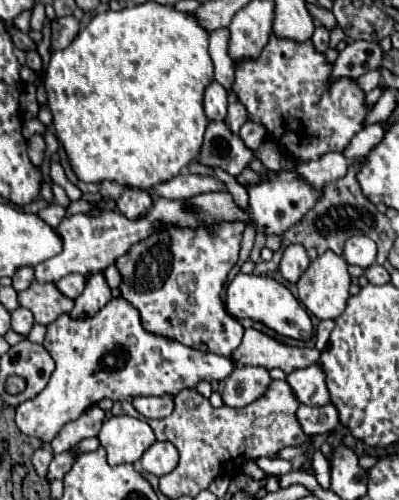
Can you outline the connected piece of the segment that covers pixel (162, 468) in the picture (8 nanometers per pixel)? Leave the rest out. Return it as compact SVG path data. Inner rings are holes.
M156 441L150 449L146 449L140 461L144 471L162 477L178 465L178 449L170 441Z

